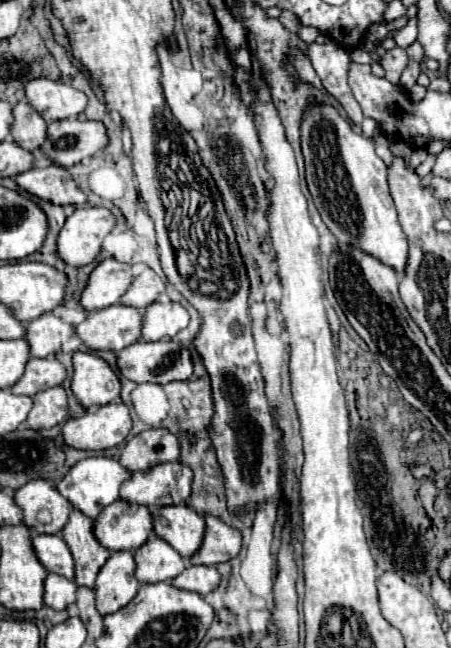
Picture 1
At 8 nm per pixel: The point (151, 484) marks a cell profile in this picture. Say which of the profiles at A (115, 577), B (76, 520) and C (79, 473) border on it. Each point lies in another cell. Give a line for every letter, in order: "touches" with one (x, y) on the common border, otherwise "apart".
A: apart
B: apart
C: touches (123, 484)

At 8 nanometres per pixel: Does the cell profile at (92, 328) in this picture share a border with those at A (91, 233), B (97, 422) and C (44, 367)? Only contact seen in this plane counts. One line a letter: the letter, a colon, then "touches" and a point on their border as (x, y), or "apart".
A: apart
B: apart
C: apart

